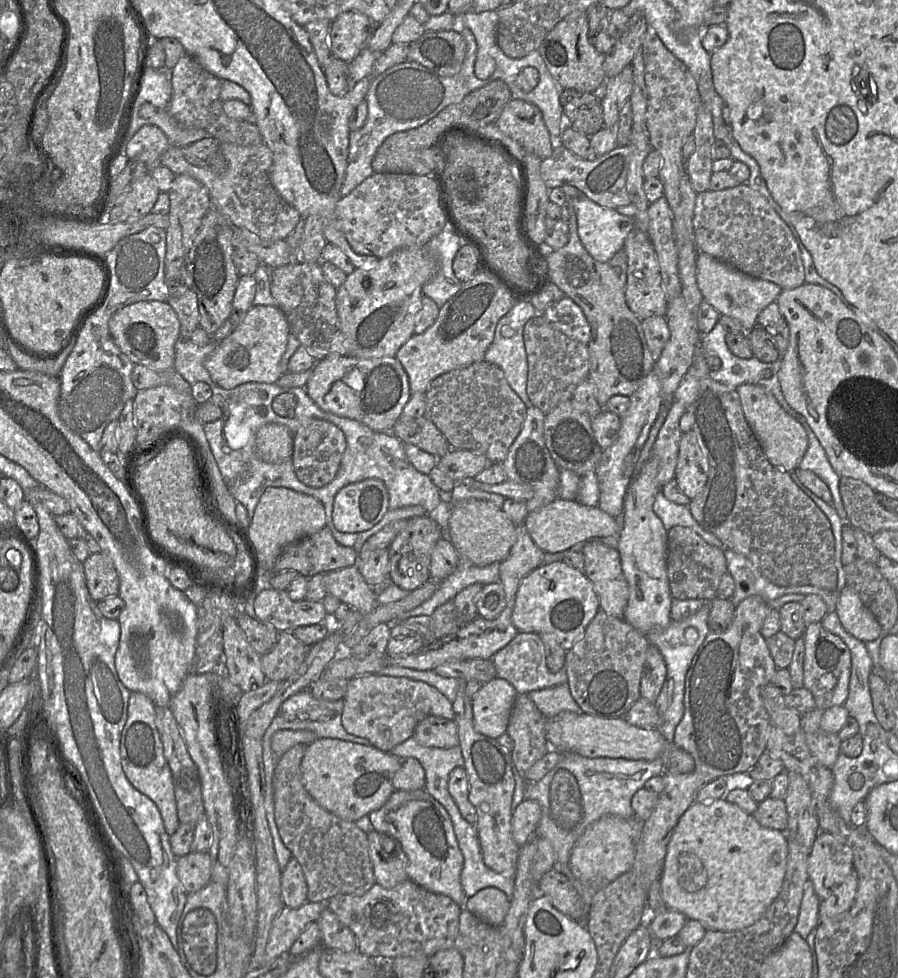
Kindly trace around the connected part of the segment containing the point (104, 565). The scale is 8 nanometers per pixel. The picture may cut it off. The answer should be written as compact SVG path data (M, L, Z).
M103 552L90 554L83 568L88 592L95 602L118 595L118 573L107 555Z

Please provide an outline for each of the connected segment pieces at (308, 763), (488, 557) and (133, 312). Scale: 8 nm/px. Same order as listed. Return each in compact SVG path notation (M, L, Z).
M317 738L306 746L301 762L302 782L309 795L325 810L350 822L380 809L395 791L392 779L402 759L371 745Z
M471 498L451 504L449 534L450 541L461 560L468 560L473 565L486 567L491 564L500 564L508 556L516 541L516 526L502 509L490 502Z
M141 301L118 310L109 321L110 333L119 349L134 363L154 371L174 369L175 344L180 335L180 323L172 307L161 301Z

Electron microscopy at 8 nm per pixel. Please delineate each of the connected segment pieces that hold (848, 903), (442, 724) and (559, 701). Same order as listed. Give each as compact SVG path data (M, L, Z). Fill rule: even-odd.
M854 870L827 899L820 902L819 922L849 910L854 904L857 889L858 875Z
M428 716L420 721L412 738L426 747L451 748L459 745L455 721L438 716Z
M568 682L552 688L532 691L527 695L546 718L554 717L563 711L583 713L570 693Z

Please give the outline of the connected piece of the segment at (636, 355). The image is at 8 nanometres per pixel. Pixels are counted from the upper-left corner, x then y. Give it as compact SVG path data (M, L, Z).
M569 206L569 212L569 240L559 250L547 251L546 261L550 282L582 309L590 325L588 380L595 386L599 406L605 409L612 396L630 397L636 392L654 370L655 360L644 337L641 321L626 303L627 257L624 248L607 262L593 259L581 243L573 207Z

